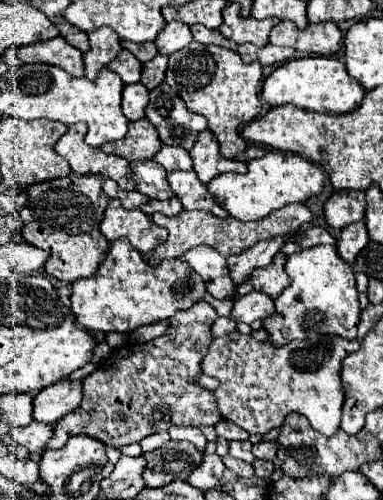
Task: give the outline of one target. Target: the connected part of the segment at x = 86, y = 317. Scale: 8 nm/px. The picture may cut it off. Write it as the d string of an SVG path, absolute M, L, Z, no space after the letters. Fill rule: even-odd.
M127 238L111 242L99 270L89 278L73 282L71 292L71 310L77 324L85 326L87 330L125 334L137 330L139 326L171 318L181 310L189 310L207 294L203 278L193 274L193 270L189 270L181 258L163 260L159 266L151 266L141 252L133 250Z

